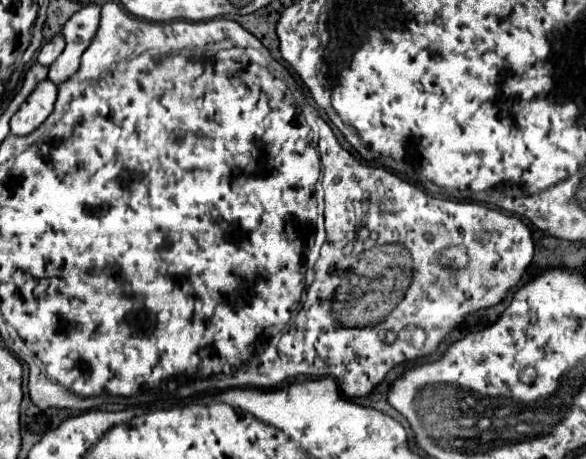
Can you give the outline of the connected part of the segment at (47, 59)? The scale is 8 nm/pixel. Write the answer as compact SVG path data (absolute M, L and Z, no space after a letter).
M56 33L46 45L42 45L42 49L40 49L40 53L38 53L38 63L50 67L50 65L56 61L56 57L62 53L64 45L66 45L66 43L64 43L64 37L62 37L60 33Z

